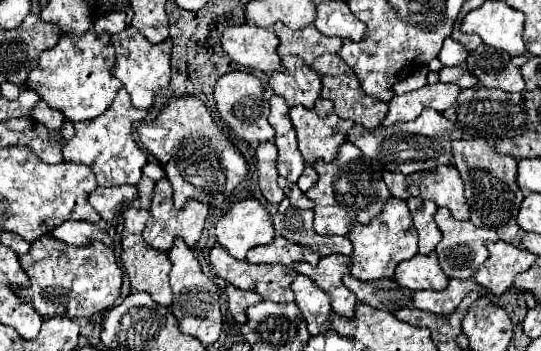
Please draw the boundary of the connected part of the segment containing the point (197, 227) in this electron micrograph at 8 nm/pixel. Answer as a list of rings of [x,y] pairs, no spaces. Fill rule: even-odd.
[[[164,178],[156,184],[152,206],[150,206],[150,222],[148,222],[146,230],[142,232],[142,238],[148,246],[154,246],[156,250],[162,250],[162,252],[168,252],[174,246],[176,238],[182,238],[188,248],[194,248],[198,244],[200,236],[202,236],[204,222],[206,222],[206,216],[208,216],[208,208],[210,206],[206,206],[206,204],[190,202],[190,206],[186,206],[186,210],[176,210],[174,204],[172,204],[172,186]]]

